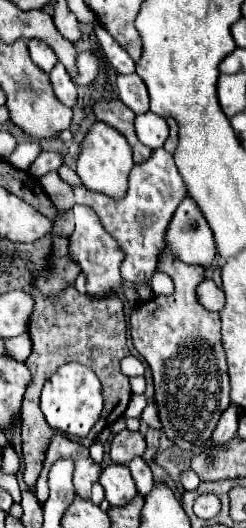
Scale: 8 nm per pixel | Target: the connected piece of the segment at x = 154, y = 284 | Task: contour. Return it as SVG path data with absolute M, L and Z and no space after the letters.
M159 270L149 278L149 284L151 284L153 294L171 294L173 292L171 278L165 272L159 272Z

